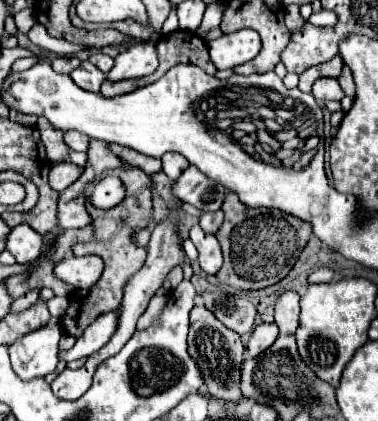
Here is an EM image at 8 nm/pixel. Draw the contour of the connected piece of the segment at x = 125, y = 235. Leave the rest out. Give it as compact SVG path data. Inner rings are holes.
M127 166L127 168L119 168L113 170L111 174L115 174L125 182L127 188L127 198L121 204L121 208L113 208L109 212L101 212L97 208L91 208L91 228L93 228L93 240L91 242L79 242L79 246L75 246L73 254L75 256L85 256L85 254L97 254L99 258L103 258L105 262L105 272L99 278L99 282L89 290L89 294L85 296L81 310L71 314L71 308L67 310L67 314L63 316L63 326L65 332L73 338L79 338L83 334L83 330L99 316L111 310L117 310L121 304L121 296L123 296L123 286L127 282L129 276L133 276L137 270L141 270L147 250L139 248L133 240L135 232L147 228L153 220L153 194L151 194L151 176L147 176L143 170L135 168L135 166Z

